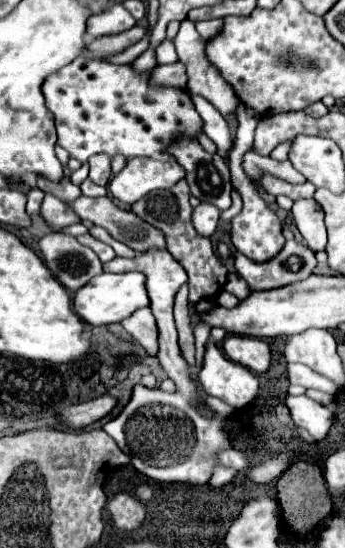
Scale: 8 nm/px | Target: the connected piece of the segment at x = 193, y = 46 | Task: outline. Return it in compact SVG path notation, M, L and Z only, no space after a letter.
M185 19L181 21L181 27L179 27L179 33L177 37L173 39L175 47L177 47L177 55L179 55L179 61L187 65L187 75L189 75L189 81L187 81L187 89L189 93L197 93L197 95L203 95L207 101L211 101L219 113L223 117L227 117L229 113L235 113L237 109L237 97L235 97L235 91L231 89L231 85L219 75L219 71L209 63L207 55L205 55L205 45L207 41L197 33L195 29L195 23Z

